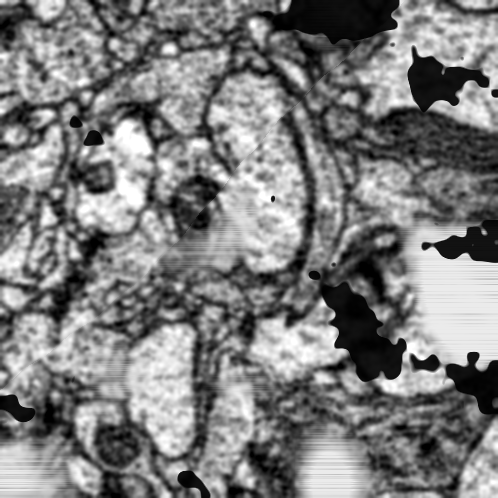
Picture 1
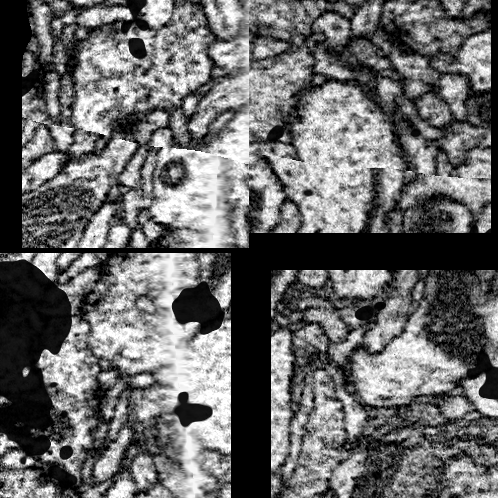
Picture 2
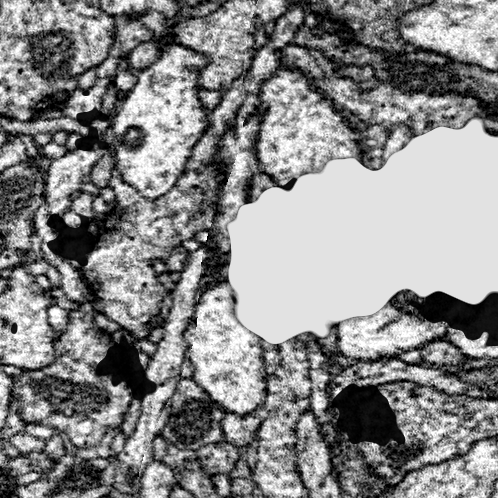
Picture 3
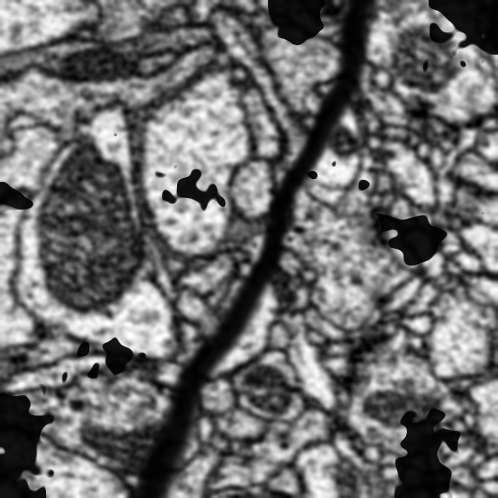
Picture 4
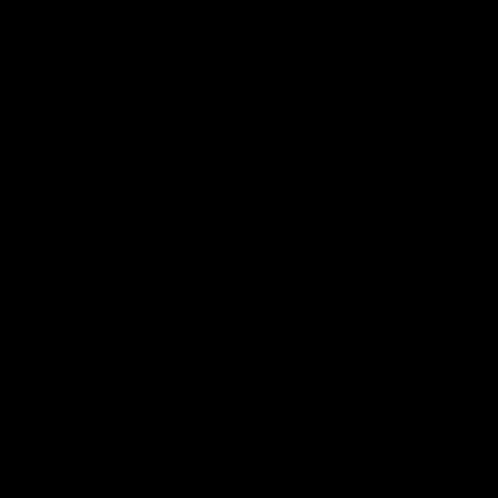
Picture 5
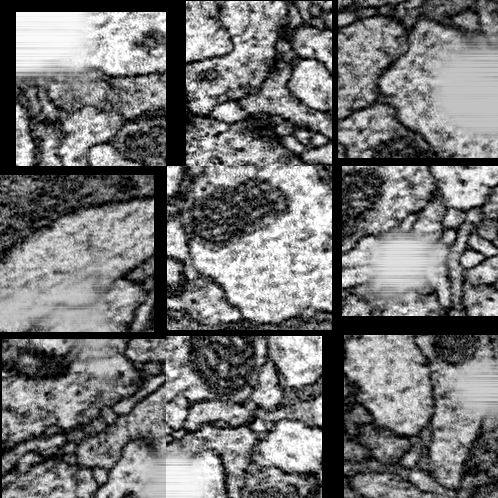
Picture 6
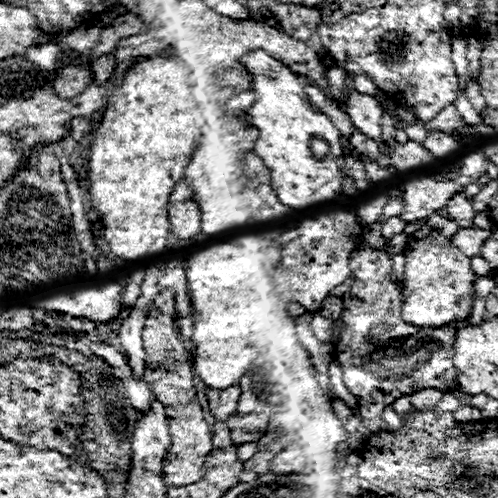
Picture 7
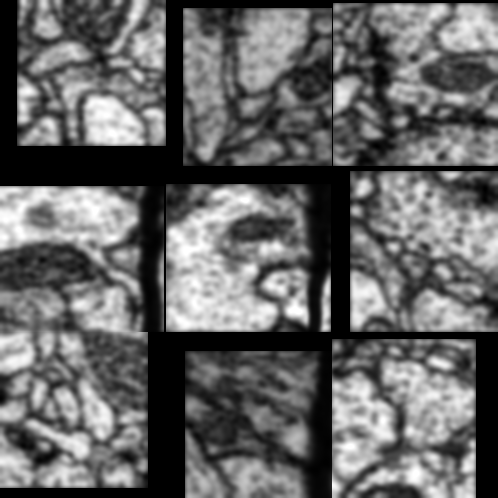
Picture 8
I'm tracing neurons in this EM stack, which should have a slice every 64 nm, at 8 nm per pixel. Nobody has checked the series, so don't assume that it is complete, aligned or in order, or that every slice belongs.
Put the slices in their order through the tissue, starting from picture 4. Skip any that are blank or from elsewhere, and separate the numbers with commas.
4, 3, 7, 2, 1, 8, 6

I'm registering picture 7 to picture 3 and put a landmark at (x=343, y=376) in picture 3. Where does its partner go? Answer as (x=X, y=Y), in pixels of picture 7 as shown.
(x=109, y=345)

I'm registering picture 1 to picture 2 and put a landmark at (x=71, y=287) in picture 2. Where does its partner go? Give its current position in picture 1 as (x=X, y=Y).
(x=40, y=284)

